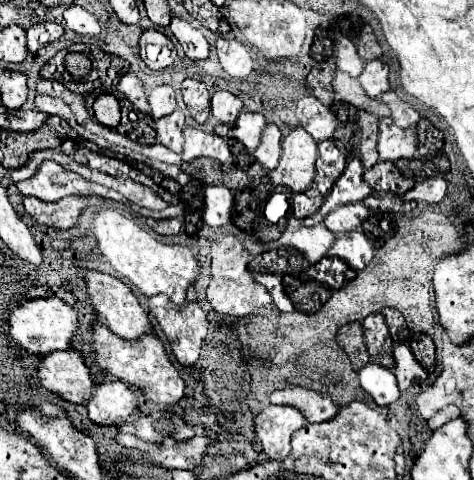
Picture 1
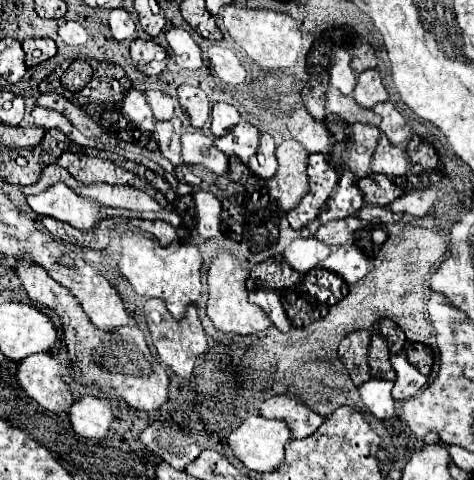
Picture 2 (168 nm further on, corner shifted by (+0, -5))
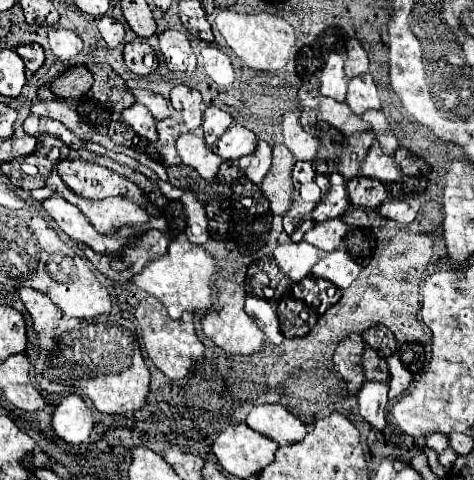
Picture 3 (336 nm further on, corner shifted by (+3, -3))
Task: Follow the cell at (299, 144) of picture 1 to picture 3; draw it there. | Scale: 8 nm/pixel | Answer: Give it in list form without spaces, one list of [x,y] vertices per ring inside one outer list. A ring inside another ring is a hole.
[[[275,145],[273,147],[273,163],[269,173],[263,179],[263,195],[267,197],[271,211],[275,215],[283,215],[293,201],[293,181],[291,181],[291,171],[293,171],[295,159],[289,153],[285,145]]]

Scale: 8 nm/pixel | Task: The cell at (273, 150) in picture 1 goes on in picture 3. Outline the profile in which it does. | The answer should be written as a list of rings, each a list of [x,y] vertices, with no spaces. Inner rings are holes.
[[[265,141],[257,143],[257,149],[251,155],[245,155],[237,161],[239,171],[245,173],[249,181],[259,185],[271,167],[271,147]]]

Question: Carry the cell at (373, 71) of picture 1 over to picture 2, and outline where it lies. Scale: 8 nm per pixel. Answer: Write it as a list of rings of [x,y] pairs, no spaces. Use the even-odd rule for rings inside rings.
[[[366,69],[358,75],[358,83],[352,97],[366,109],[372,109],[380,101],[388,101],[388,93],[376,69]]]

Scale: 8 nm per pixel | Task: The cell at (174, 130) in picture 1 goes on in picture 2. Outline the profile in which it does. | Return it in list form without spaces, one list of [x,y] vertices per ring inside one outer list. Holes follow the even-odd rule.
[[[178,117],[162,121],[162,123],[156,123],[156,139],[158,139],[160,151],[172,165],[182,163],[180,135],[182,135],[182,121]]]

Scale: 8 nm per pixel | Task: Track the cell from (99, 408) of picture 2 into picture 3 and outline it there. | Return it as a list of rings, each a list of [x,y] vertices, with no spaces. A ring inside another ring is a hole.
[[[79,395],[63,397],[51,417],[53,433],[69,445],[79,445],[87,441],[93,425],[93,413]]]

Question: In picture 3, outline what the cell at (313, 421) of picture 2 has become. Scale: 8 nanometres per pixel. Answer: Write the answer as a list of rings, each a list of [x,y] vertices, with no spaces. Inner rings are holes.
[[[267,403],[267,407],[253,407],[245,423],[257,433],[265,433],[265,437],[273,439],[279,447],[297,443],[307,435],[305,423],[301,423],[279,403]]]

